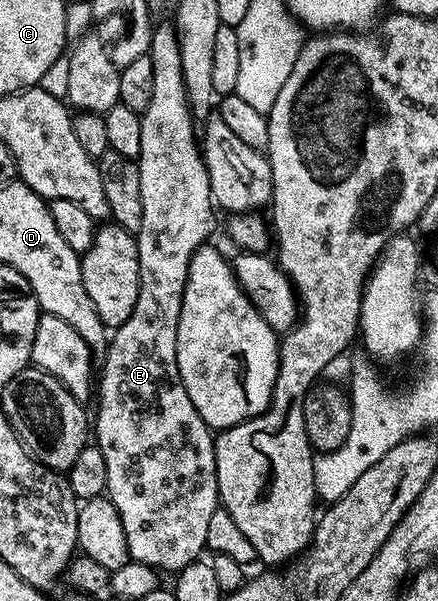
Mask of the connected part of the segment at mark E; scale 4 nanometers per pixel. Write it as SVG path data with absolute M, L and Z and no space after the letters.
M172 24L157 25L149 42L151 68L155 74L155 84L151 94L151 107L147 107L141 114L143 127L143 147L141 154L136 157L139 167L139 195L143 195L143 227L135 234L137 250L139 251L139 299L135 299L135 311L131 311L131 319L117 329L112 330L104 350L105 362L99 365L99 396L96 398L97 421L95 417L95 444L103 451L103 459L107 459L107 496L111 503L115 503L115 511L119 511L119 519L123 519L123 535L127 535L127 551L132 560L149 565L158 571L166 569L169 575L176 574L178 569L187 567L192 561L198 560L206 552L207 522L211 515L219 508L217 496L217 476L215 475L215 451L213 450L214 434L205 420L195 411L195 403L191 403L191 395L187 395L187 387L183 387L183 379L179 375L177 362L177 332L179 331L179 315L183 307L183 291L187 287L187 271L191 267L191 259L195 251L210 240L209 232L213 229L213 209L215 202L213 192L209 189L209 176L205 170L205 158L202 146L199 144L199 133L193 130L195 118L193 110L189 108L185 80L183 79L183 63L179 55L177 31Z

